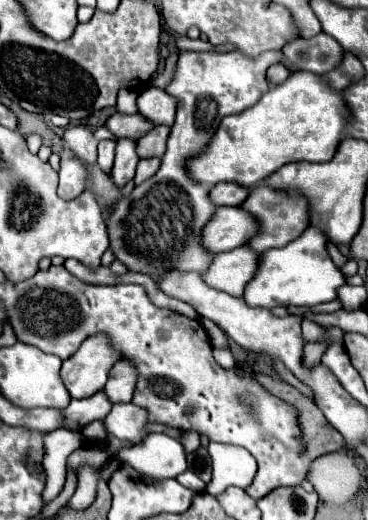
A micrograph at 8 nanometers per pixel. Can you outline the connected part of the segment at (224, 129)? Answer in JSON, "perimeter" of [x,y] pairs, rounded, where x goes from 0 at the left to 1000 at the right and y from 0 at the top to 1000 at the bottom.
{"perimeter":[[[807,137],[785,144],[774,160],[747,163],[726,179],[715,179],[693,202],[671,206],[666,213],[644,221],[606,225],[590,256],[563,275],[557,290],[530,298],[524,306],[508,306],[503,325],[519,344],[530,344],[535,352],[552,352],[557,360],[579,360],[590,352],[644,352],[655,360],[682,360],[726,344],[736,333],[747,333],[780,313],[894,310],[910,298],[910,287],[932,263],[938,240],[943,240],[943,210],[927,190],[927,179],[899,175],[899,167],[867,144],[840,140],[840,137]]]}

